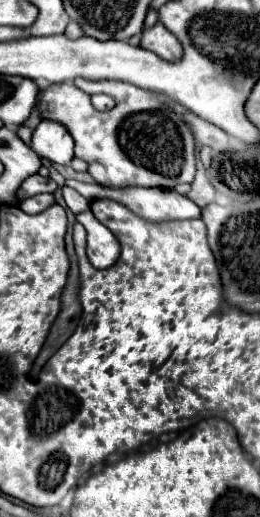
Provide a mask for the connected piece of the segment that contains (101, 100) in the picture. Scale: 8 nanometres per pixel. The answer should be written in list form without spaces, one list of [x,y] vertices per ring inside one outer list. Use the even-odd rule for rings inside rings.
[[[95,94],[91,96],[91,104],[97,108],[97,110],[111,110],[115,106],[113,98],[107,96],[107,94]]]

